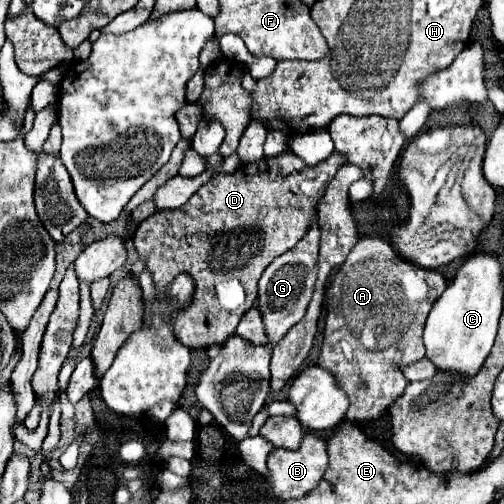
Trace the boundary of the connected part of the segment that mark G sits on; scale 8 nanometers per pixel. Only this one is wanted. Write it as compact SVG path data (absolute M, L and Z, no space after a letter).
M317 220L311 222L307 236L303 236L295 248L275 258L269 268L263 272L259 280L259 298L257 304L263 312L263 322L271 344L277 344L291 326L295 326L303 316L311 302L315 280L317 280L317 254L319 254L319 224Z

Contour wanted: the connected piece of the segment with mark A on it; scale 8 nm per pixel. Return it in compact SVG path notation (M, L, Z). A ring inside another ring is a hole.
M381 236L359 238L351 248L345 264L337 270L331 284L325 290L325 338L317 358L317 366L331 370L339 388L349 396L349 410L345 414L351 422L373 422L381 418L389 406L401 398L409 380L403 376L403 366L419 362L425 358L423 346L423 326L433 302L443 294L447 284L437 270L415 266L403 260L389 240ZM359 382L365 382L365 388L359 388Z

